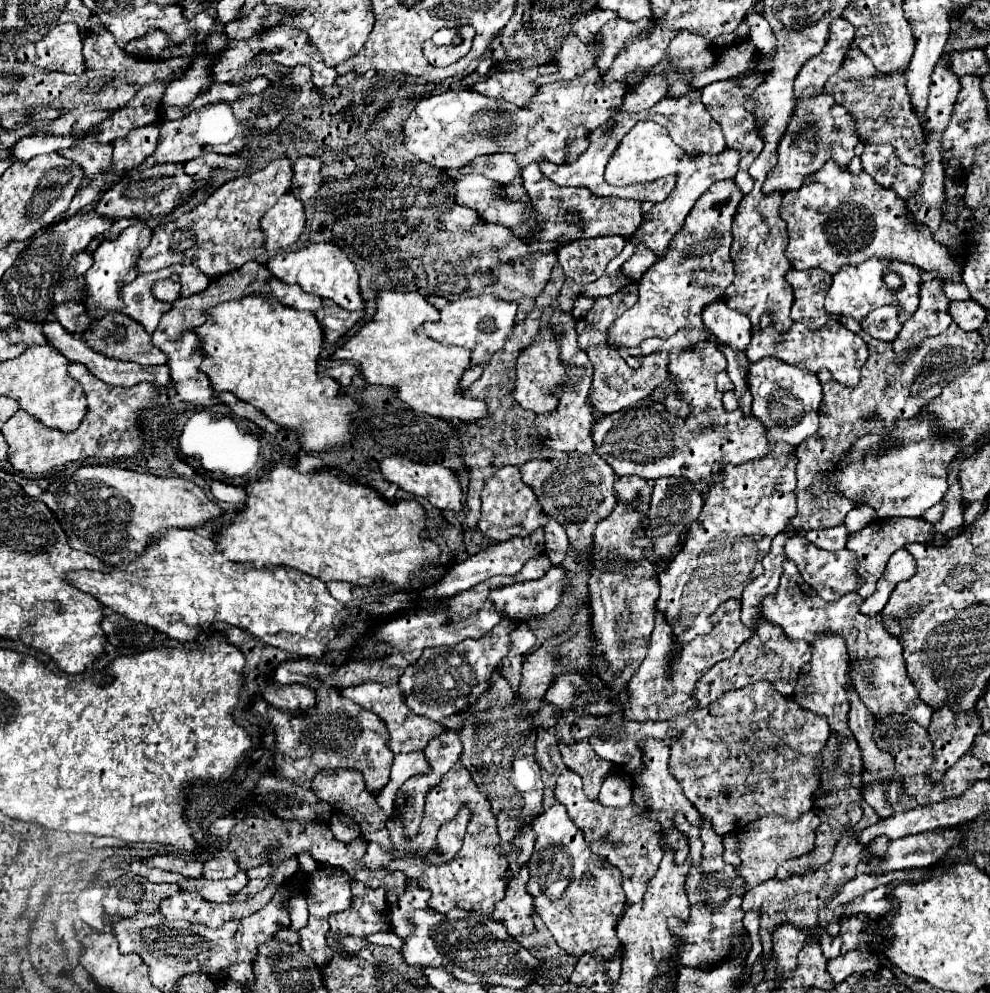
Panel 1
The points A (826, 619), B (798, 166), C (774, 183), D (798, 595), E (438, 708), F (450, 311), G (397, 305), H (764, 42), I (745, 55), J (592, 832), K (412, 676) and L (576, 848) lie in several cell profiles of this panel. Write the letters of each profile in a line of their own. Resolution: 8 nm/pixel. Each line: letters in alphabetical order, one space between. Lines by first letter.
A D
B C
E K
F
G
H
I
J
L

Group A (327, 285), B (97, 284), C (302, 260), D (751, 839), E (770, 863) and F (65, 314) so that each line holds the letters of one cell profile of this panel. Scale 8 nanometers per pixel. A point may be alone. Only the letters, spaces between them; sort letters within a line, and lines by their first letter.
A C
B
D E
F

